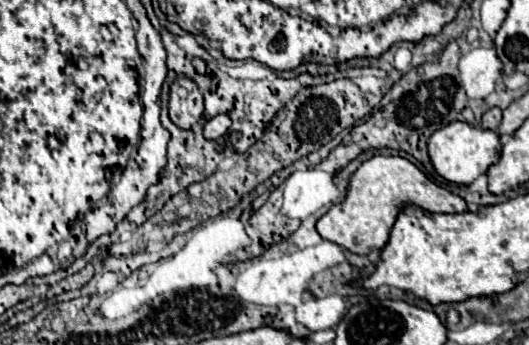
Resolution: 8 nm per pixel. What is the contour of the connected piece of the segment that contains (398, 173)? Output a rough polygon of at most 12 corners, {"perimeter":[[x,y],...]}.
{"perimeter":[[376,155],[316,225],[356,255],[384,249],[404,205],[466,201],[402,157]]}

